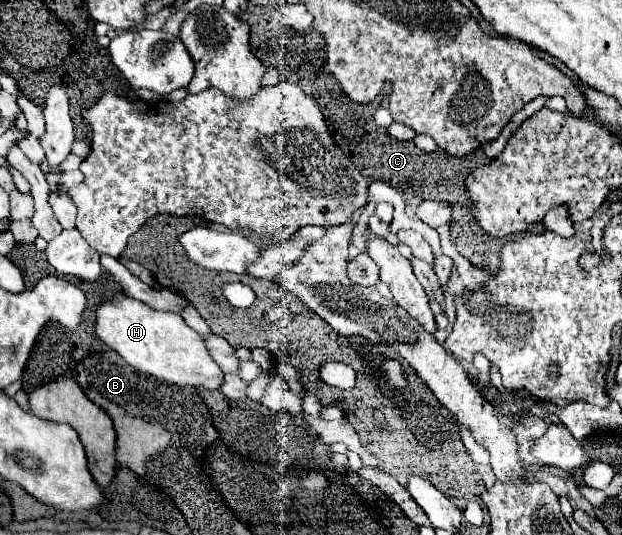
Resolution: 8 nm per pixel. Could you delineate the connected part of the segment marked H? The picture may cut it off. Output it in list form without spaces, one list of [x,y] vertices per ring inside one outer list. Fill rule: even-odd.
[[[118,295],[112,301],[102,303],[96,317],[96,335],[134,369],[174,385],[220,391],[224,383],[222,369],[208,355],[204,339],[192,327],[188,327],[180,315],[162,313],[132,297]]]

